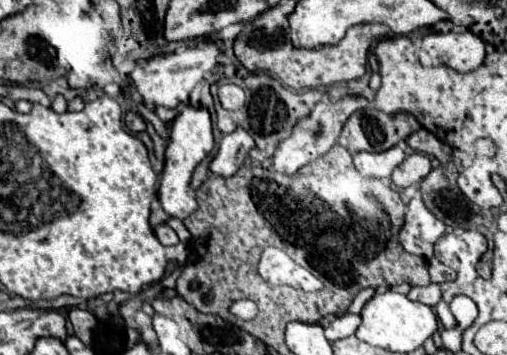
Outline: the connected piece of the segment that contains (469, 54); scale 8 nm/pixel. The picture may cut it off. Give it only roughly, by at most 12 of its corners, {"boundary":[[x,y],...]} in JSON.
{"boundary":[[471,31],[429,33],[423,67],[475,71],[485,43]]}

